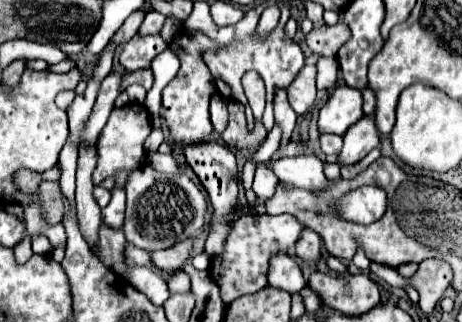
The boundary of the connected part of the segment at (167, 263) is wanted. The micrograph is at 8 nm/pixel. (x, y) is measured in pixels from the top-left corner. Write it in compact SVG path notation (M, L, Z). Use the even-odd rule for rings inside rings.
M190 239L170 247L170 249L162 249L162 251L154 251L150 253L152 255L152 261L156 267L160 269L166 269L166 271L178 271L182 265L186 265L192 257L190 257Z

